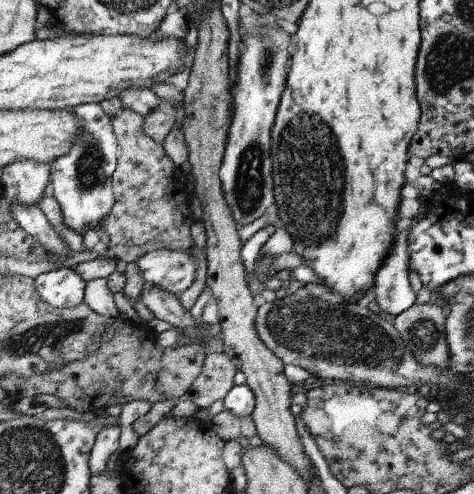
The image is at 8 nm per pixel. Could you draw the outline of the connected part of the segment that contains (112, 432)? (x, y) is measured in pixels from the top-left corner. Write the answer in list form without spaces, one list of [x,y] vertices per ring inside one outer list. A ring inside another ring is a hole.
[[[119,422],[117,424],[105,424],[93,443],[93,448],[89,453],[88,469],[90,476],[97,476],[105,473],[105,464],[109,456],[117,450],[119,438]]]

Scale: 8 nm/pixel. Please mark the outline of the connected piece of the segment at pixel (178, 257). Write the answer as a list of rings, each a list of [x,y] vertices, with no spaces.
[[[156,250],[134,262],[145,283],[176,296],[193,282],[196,264],[185,251]]]

